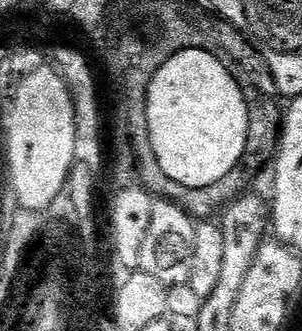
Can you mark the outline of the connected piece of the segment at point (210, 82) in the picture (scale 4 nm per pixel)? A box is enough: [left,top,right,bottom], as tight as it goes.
[146,49,248,187]

